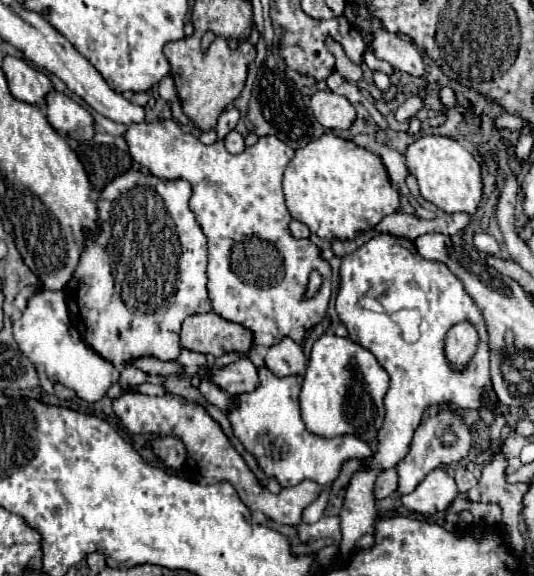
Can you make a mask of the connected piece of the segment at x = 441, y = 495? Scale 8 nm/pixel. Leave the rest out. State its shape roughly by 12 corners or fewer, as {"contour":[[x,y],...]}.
{"contour":[[435,468],[401,504],[433,516],[445,512],[459,490]]}

